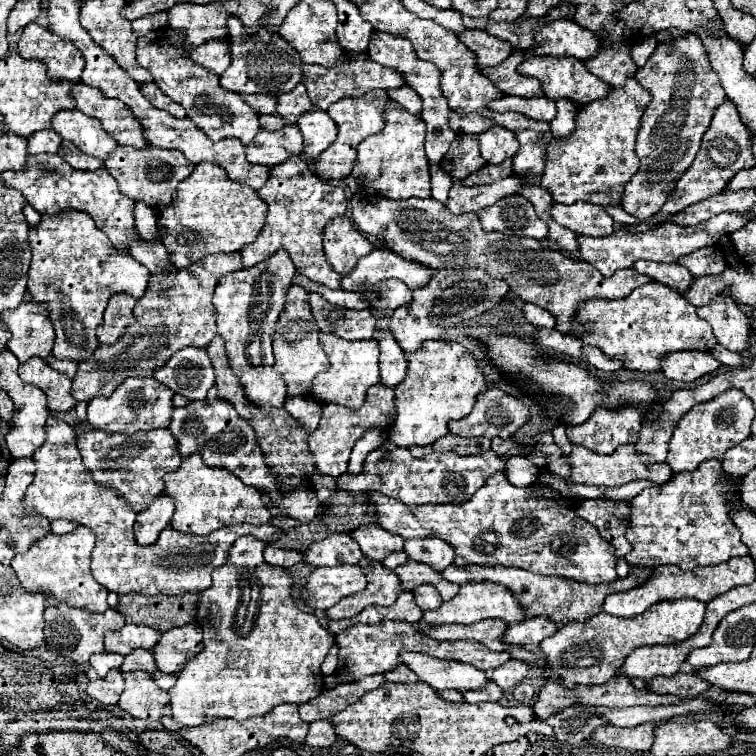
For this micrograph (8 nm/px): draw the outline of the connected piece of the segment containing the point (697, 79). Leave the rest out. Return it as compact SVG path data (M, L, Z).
M684 34L672 42L658 44L650 60L638 68L636 80L650 90L652 100L642 114L636 138L640 168L624 188L620 206L628 214L646 220L660 212L676 180L692 164L714 110L726 100L726 94L708 62L708 52L696 34Z

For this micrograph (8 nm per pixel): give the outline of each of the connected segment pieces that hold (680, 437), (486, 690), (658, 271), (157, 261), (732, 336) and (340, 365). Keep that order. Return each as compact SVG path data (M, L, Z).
M736 388L724 392L708 402L702 402L702 410L698 404L678 420L678 424L672 432L666 462L672 466L674 472L684 472L684 470L692 472L704 460L710 460L710 458L720 460L726 450L730 450L732 446L738 446L744 438L750 436L752 420L754 420L752 400Z
M488 680L486 686L480 688L480 690L466 690L464 698L470 704L476 704L476 702L500 702L502 690L492 680Z
M638 260L634 268L640 274L646 274L660 284L668 284L670 288L676 288L678 292L686 292L692 282L692 274L680 264L658 264L658 262L648 262L648 260Z
M132 242L130 248L130 256L134 256L140 264L148 266L148 270L154 274L164 266L170 266L168 262L168 252L164 248L162 242Z
M728 296L714 298L708 306L698 308L698 316L710 322L716 342L728 350L742 352L748 348L750 326L744 312Z
M320 334L320 344L328 354L330 368L324 374L318 374L312 382L312 396L318 398L322 404L340 404L348 408L360 408L366 400L366 390L380 382L378 372L378 342L376 340L356 340L348 342L336 338L334 334Z

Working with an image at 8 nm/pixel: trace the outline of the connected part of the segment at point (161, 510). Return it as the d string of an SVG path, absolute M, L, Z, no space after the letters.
M158 496L148 510L140 512L134 524L134 534L136 534L136 544L148 546L154 544L158 534L170 524L170 518L174 514L172 498L168 496Z

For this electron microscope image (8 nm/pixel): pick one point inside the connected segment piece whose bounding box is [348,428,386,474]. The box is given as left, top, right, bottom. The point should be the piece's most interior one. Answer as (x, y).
(372, 438)

